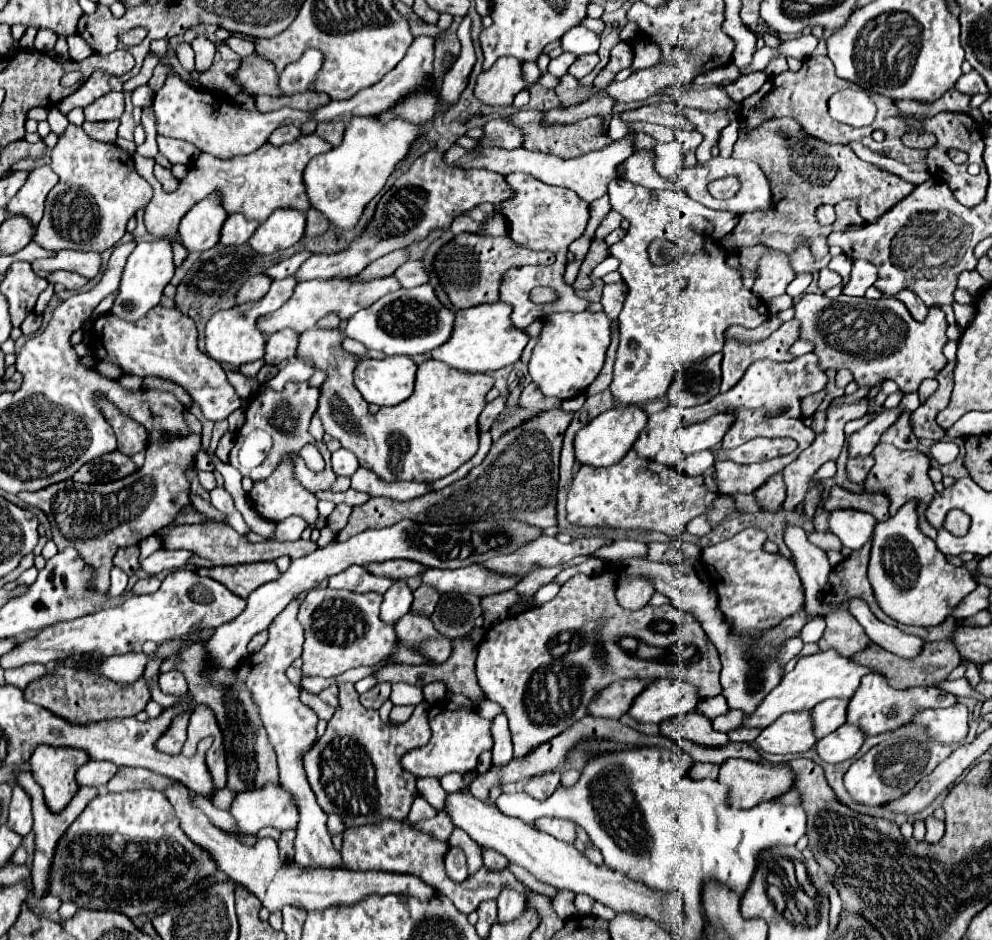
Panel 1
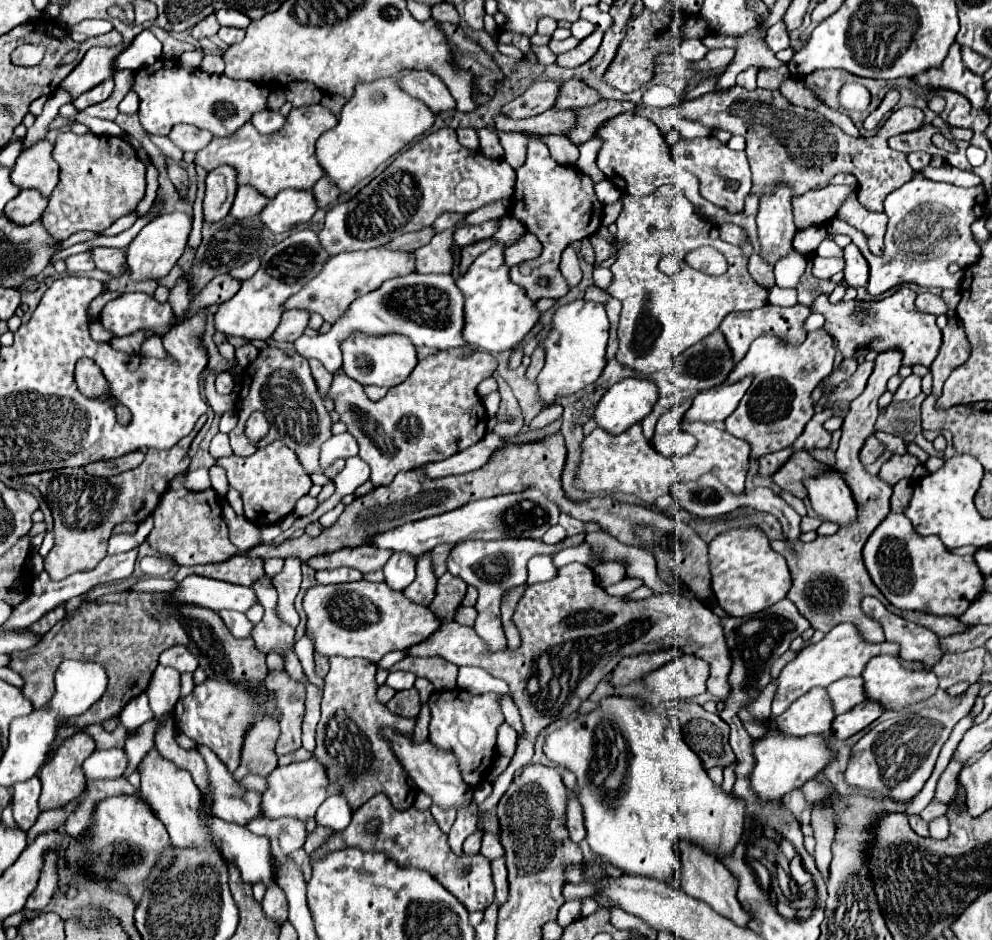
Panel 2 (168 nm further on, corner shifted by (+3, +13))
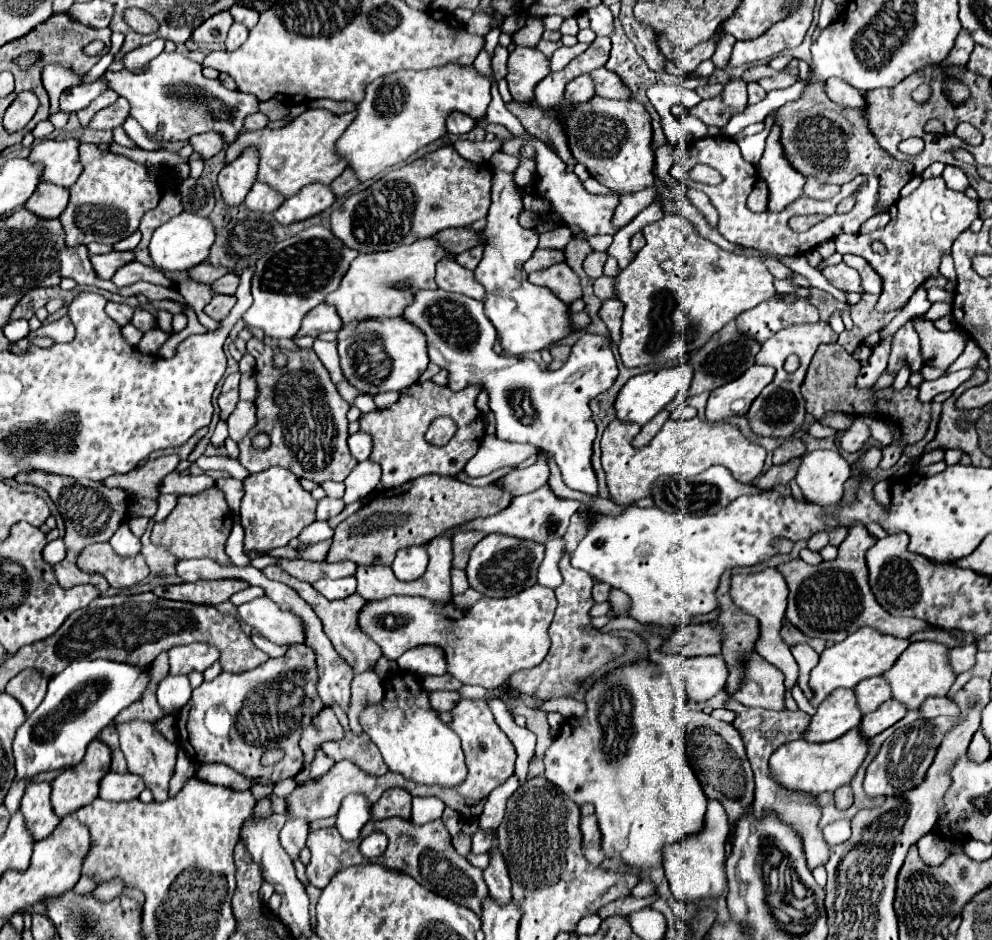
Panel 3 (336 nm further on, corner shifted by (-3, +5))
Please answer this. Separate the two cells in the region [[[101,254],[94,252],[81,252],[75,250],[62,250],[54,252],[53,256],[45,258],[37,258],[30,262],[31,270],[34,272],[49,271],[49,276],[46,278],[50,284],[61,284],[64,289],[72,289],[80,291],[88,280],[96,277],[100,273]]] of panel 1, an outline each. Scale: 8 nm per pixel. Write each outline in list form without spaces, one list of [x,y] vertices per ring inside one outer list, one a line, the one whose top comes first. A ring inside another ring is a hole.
[[[62,250],[53,256],[34,259],[30,265],[34,272],[65,270],[90,280],[100,273],[101,261],[100,253]]]
[[[57,270],[49,273],[49,276],[46,278],[50,284],[61,284],[64,289],[72,289],[74,291],[80,291],[87,282],[88,278],[82,277],[78,273],[72,273],[65,270]]]

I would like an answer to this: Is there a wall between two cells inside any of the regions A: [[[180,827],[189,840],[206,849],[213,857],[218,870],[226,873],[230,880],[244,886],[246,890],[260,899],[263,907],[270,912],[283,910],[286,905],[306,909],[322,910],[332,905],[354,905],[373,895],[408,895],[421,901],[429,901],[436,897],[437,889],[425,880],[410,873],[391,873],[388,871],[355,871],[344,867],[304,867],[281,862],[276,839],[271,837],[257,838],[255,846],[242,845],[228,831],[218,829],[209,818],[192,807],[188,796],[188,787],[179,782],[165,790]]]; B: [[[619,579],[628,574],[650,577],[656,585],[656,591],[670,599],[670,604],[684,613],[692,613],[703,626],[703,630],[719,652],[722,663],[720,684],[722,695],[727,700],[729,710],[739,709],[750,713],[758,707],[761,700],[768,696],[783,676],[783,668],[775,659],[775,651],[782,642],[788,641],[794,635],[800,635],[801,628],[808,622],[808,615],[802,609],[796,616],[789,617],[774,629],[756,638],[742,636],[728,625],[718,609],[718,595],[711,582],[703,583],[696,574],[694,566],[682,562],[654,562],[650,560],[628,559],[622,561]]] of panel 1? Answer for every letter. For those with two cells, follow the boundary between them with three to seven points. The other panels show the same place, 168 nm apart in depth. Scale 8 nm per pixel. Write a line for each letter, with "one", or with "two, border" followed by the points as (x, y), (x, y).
A: one
B: one

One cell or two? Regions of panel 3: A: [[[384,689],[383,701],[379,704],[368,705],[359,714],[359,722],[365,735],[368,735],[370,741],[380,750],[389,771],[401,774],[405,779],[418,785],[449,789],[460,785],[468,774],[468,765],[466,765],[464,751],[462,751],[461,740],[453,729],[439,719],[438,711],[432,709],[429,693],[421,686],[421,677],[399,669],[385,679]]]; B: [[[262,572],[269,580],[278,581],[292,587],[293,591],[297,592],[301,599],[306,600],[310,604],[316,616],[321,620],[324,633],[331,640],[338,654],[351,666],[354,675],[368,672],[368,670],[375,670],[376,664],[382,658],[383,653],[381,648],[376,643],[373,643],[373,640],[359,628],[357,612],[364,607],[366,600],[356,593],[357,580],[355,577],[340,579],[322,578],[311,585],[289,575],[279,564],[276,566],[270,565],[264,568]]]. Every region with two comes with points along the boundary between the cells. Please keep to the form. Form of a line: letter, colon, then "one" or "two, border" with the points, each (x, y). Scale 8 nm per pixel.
A: one
B: two, border (310, 585), (329, 599), (338, 599), (355, 593)

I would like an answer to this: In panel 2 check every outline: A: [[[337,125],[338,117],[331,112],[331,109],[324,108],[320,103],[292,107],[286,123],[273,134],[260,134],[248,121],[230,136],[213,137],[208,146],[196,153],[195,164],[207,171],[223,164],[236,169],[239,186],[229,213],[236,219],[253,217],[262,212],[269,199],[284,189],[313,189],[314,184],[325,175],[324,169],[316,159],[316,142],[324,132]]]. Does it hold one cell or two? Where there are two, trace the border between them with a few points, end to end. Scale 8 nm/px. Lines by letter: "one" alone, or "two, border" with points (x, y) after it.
A: two, border (239, 185), (252, 185), (269, 198)

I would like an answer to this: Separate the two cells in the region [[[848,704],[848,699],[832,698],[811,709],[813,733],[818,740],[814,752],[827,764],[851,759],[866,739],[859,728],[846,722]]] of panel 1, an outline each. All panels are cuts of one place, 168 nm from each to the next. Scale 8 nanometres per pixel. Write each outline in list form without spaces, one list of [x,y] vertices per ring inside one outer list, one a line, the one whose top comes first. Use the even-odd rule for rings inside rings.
[[[832,698],[821,701],[811,709],[813,733],[817,740],[833,733],[846,723],[848,699]]]
[[[846,722],[833,733],[819,739],[814,745],[814,752],[827,764],[839,764],[857,754],[865,737],[859,728]]]

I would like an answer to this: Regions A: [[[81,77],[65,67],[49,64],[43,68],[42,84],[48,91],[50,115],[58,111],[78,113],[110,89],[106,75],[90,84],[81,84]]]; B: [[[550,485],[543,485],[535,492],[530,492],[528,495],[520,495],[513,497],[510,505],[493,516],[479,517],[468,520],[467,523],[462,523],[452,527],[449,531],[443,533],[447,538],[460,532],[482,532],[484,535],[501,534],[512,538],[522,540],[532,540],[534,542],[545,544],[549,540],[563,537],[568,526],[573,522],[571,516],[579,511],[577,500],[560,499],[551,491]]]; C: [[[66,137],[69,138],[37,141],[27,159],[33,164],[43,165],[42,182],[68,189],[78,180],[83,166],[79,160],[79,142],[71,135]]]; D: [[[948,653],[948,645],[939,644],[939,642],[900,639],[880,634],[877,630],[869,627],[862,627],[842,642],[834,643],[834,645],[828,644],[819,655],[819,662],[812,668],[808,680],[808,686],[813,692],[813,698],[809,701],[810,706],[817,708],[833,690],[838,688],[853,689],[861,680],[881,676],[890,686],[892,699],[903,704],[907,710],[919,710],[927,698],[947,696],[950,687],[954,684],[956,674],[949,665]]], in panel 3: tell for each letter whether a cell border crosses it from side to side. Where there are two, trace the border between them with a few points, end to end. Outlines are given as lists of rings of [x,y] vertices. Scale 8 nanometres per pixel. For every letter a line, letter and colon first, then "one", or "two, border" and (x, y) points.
A: two, border (81, 84), (68, 87), (59, 96), (60, 110)
B: one
C: one
D: two, border (912, 639), (895, 662), (880, 675)

